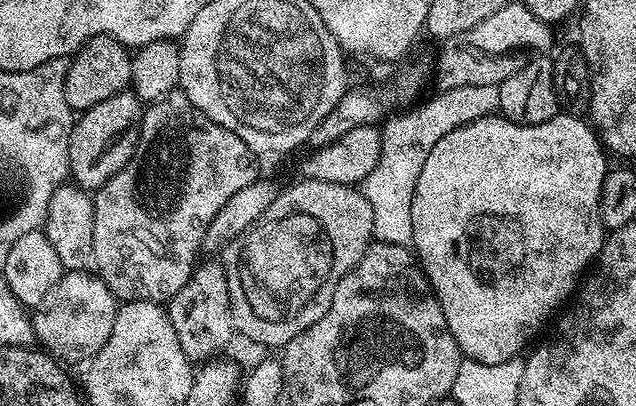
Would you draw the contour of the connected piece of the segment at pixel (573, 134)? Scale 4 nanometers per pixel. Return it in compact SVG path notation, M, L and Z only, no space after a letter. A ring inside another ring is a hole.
M502 114L482 116L445 134L445 138L441 138L441 142L433 146L429 158L425 158L425 166L421 170L421 178L417 178L417 190L413 194L411 244L419 267L427 275L431 291L439 299L439 305L445 314L445 322L466 359L486 364L516 359L520 355L519 351L538 334L539 327L551 315L554 317L572 299L573 293L580 287L581 277L598 261L599 252L603 249L605 229L599 203L601 186L609 171L607 159L609 159L608 153L600 144L594 127L586 119L575 114L560 114L549 122L540 124L514 124Z

